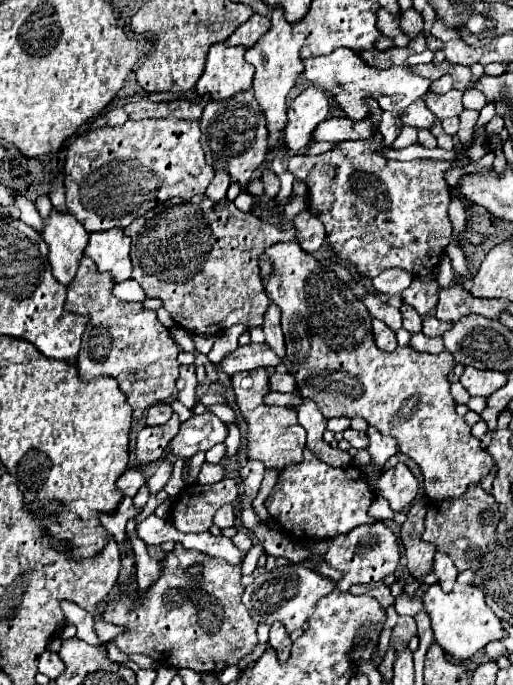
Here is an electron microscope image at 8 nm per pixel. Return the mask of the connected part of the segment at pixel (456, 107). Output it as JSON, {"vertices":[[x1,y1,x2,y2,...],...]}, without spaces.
{"vertices":[[450,90,448,94,442,94,442,96,424,96,424,98,428,98,426,100,428,110,440,120,444,120,448,116,458,116,464,110,460,90]]}

